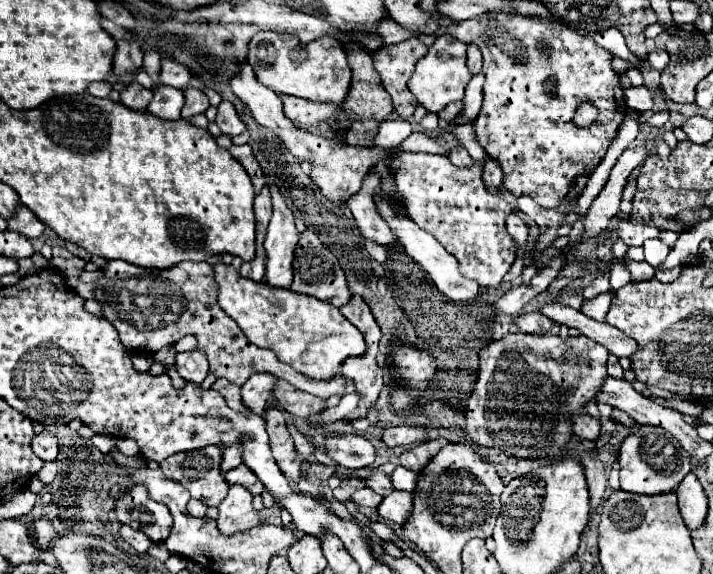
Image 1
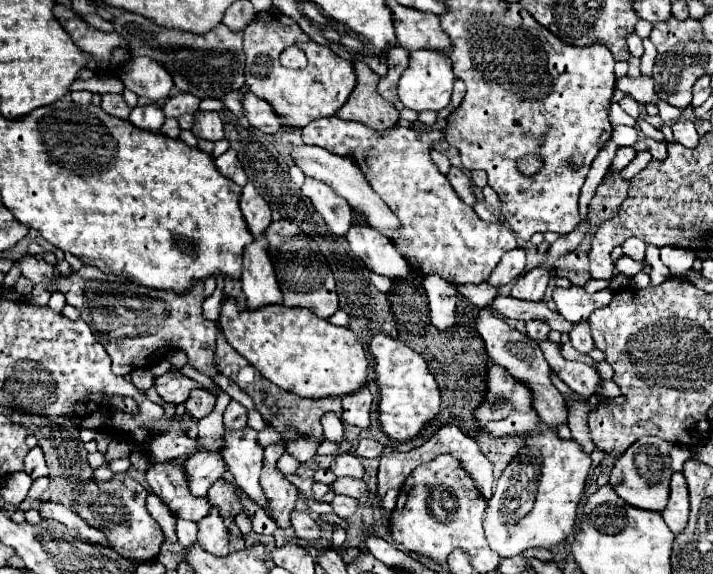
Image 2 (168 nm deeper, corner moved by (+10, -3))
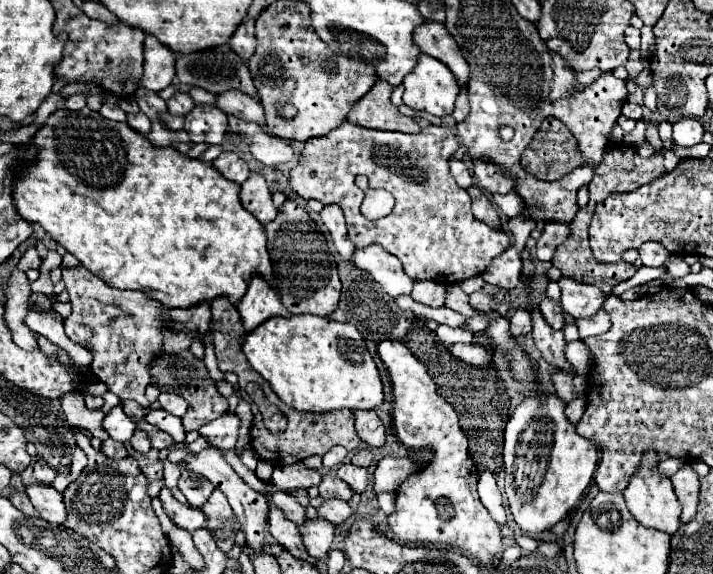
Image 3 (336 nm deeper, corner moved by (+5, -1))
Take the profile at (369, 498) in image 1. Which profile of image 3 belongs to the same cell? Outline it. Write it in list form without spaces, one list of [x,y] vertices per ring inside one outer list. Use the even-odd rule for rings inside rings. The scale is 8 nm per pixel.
[[[327,499],[319,509],[319,517],[333,523],[333,525],[339,525],[339,523],[345,523],[353,511],[349,507],[347,501],[341,501],[341,499]]]

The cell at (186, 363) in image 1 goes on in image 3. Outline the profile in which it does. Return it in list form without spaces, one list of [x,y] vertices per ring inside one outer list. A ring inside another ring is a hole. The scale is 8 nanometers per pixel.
[[[161,393],[159,395],[159,403],[165,411],[169,411],[171,415],[177,415],[177,417],[183,417],[187,413],[187,405],[185,405],[185,399],[183,397],[177,397],[175,393]]]

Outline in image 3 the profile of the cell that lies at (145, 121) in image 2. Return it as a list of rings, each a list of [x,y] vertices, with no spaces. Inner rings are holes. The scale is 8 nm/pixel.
[[[145,113],[129,115],[129,117],[127,117],[127,123],[129,123],[135,131],[139,131],[139,133],[143,133],[143,135],[147,135],[147,133],[151,131],[151,121],[147,119],[147,115],[145,115]]]

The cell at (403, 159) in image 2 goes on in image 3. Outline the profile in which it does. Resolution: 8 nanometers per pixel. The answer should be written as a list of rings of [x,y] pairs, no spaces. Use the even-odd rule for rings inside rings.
[[[343,121],[337,129],[333,129],[333,133],[327,133],[325,137],[311,137],[305,143],[305,161],[291,171],[289,183],[293,191],[297,191],[303,199],[317,199],[323,205],[337,203],[345,213],[349,239],[355,243],[355,247],[379,243],[403,263],[403,269],[411,279],[431,279],[451,285],[481,275],[489,267],[489,261],[493,261],[499,253],[505,253],[505,249],[511,247],[511,237],[507,233],[501,233],[499,229],[493,229],[473,217],[467,191],[461,189],[449,175],[449,159],[457,151],[457,147],[459,141],[455,139],[455,133],[445,127],[429,125],[415,135],[409,135],[401,131],[367,129]],[[359,173],[369,179],[369,187],[385,189],[395,197],[395,207],[387,217],[379,221],[369,221],[361,215],[359,207],[363,201],[363,191],[355,185],[355,177]]]

